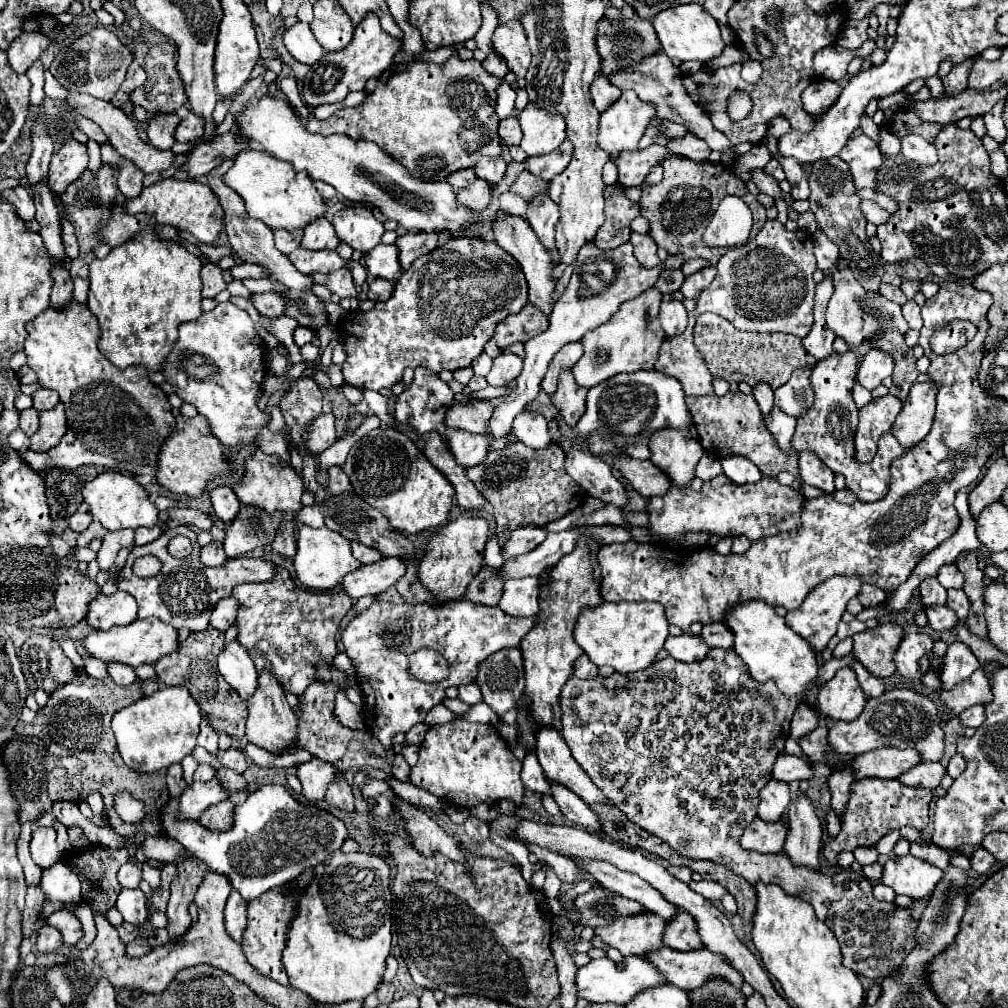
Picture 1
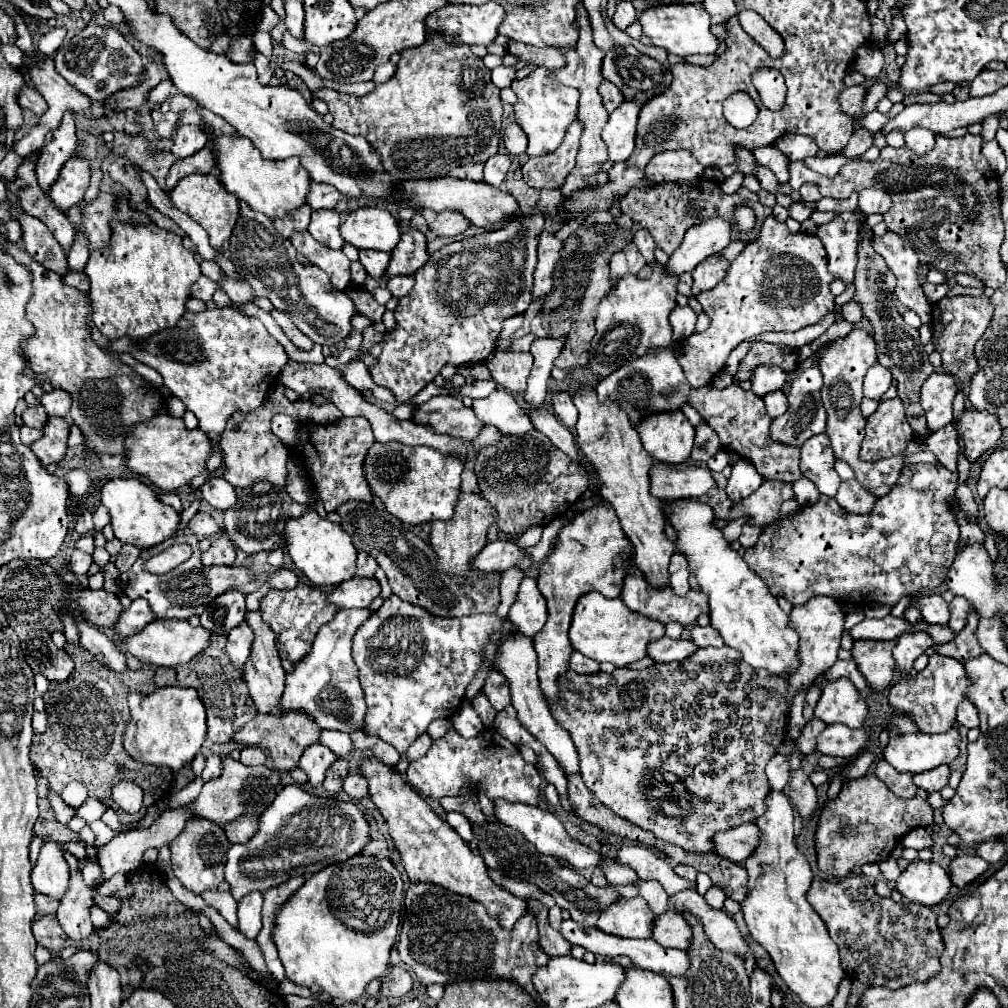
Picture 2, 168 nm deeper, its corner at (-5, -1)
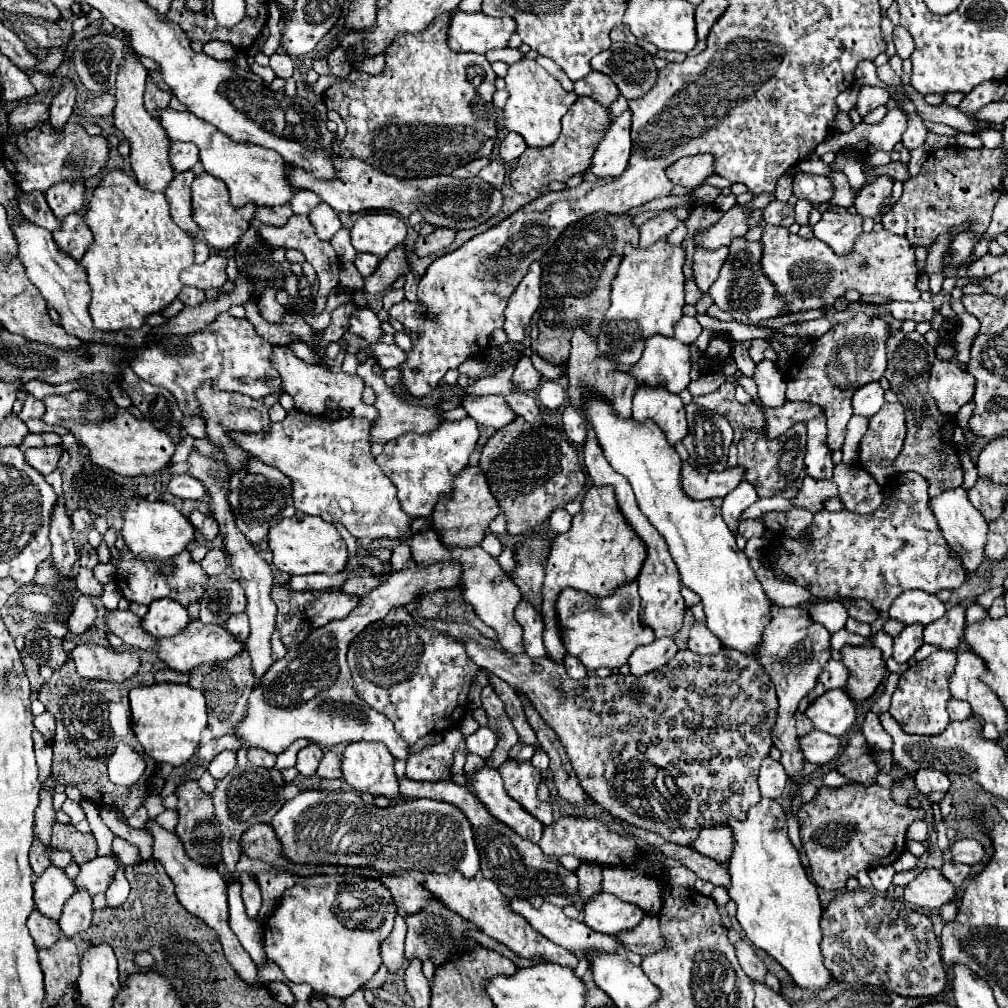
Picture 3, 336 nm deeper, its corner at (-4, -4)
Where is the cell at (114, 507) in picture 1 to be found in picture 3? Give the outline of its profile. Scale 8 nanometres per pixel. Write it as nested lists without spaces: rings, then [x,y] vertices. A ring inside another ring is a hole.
[[[135,497],[137,509],[125,507],[123,511],[123,529],[121,535],[125,539],[125,545],[131,549],[131,553],[143,561],[165,561],[181,553],[189,541],[195,537],[195,527],[185,519],[171,503],[163,501],[147,501],[145,497]]]

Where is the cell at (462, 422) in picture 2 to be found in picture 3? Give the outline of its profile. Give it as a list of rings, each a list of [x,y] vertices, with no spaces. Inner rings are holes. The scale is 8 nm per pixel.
[[[359,349],[359,353],[365,355],[365,361],[363,361],[363,365],[357,367],[357,375],[365,381],[365,385],[369,385],[375,391],[375,397],[377,397],[375,407],[379,411],[379,421],[373,423],[373,427],[371,427],[371,441],[391,441],[391,439],[397,439],[397,437],[401,437],[405,433],[411,433],[411,431],[413,433],[431,433],[433,429],[437,429],[443,423],[443,417],[441,417],[443,409],[439,409],[439,407],[409,405],[401,395],[395,393],[393,387],[385,385],[385,381],[383,381],[381,375],[377,375],[373,371],[373,367],[375,367],[377,361],[369,355],[369,351],[367,349]]]

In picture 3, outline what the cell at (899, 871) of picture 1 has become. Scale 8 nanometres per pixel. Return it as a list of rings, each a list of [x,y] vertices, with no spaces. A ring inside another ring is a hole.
[[[923,869],[907,887],[903,899],[923,907],[923,909],[941,909],[943,903],[953,901],[953,885],[937,869]]]

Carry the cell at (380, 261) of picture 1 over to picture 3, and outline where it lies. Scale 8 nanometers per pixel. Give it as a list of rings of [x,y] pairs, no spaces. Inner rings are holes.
[[[357,253],[355,267],[357,267],[357,271],[359,271],[363,277],[373,275],[377,263],[379,263],[379,257],[377,257],[377,255],[371,255],[371,253]]]

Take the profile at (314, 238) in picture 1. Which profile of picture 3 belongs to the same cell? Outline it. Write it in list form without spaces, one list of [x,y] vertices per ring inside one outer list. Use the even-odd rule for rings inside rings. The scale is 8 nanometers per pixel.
[[[327,203],[317,205],[317,207],[309,213],[309,221],[311,221],[311,225],[315,227],[315,233],[321,235],[323,241],[331,241],[331,237],[341,229],[339,215],[337,215]]]

